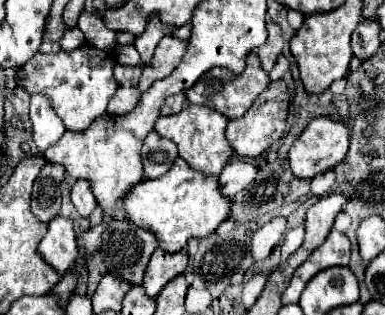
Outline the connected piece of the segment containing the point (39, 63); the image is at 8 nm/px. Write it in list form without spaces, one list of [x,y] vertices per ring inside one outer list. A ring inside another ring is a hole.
[[[79,47],[75,51],[61,51],[57,55],[35,55],[19,69],[17,87],[29,95],[45,93],[65,127],[71,131],[83,131],[97,117],[101,117],[101,113],[105,113],[109,97],[113,97],[117,89],[113,79],[115,64],[113,53],[99,51],[95,47]]]

